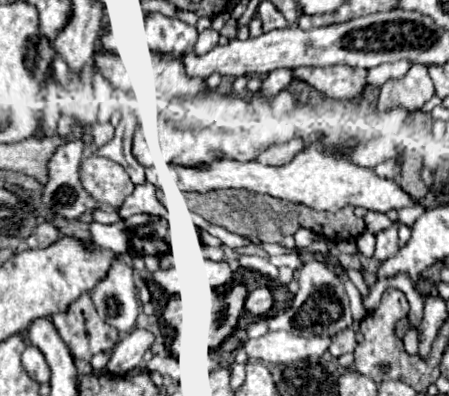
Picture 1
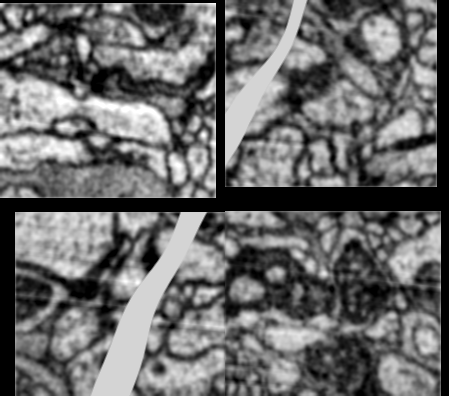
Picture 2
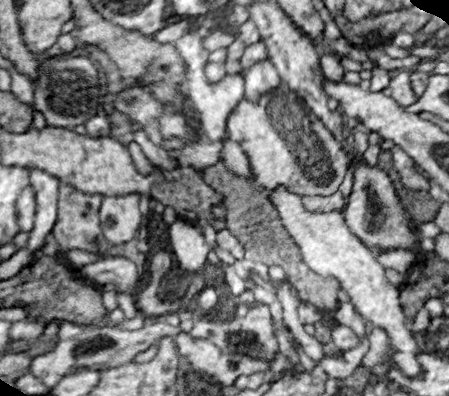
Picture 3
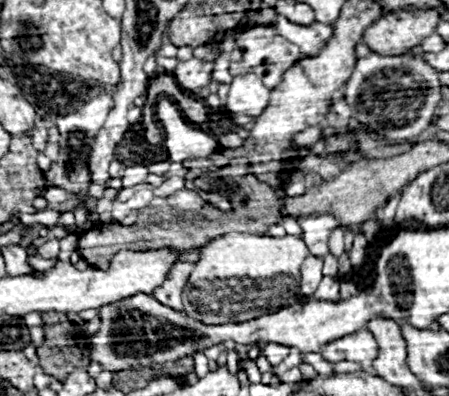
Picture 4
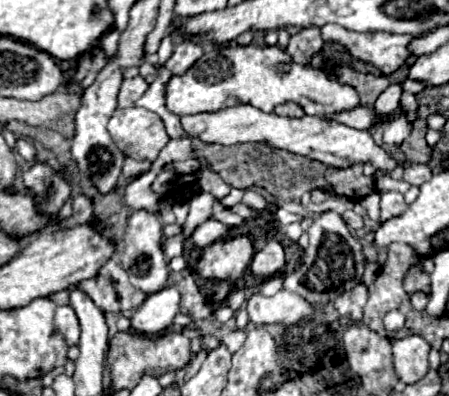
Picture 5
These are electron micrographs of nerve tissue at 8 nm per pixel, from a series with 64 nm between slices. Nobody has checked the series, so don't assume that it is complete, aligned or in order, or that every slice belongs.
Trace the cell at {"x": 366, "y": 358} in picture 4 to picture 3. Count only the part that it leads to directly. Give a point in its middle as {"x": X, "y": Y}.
{"x": 297, "y": 5}

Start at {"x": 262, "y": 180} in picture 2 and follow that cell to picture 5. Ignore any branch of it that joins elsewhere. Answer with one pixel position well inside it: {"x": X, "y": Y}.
{"x": 20, "y": 343}

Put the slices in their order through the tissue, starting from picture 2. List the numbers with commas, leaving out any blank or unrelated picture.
2, 5, 1, 3, 4

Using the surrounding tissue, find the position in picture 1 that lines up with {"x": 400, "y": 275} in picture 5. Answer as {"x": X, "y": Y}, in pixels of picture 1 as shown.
{"x": 390, "y": 320}

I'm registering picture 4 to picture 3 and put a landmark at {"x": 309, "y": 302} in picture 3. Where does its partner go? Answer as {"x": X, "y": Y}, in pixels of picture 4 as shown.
{"x": 91, "y": 233}

